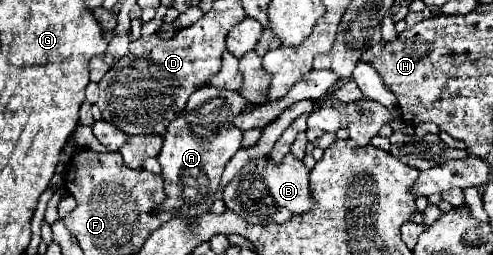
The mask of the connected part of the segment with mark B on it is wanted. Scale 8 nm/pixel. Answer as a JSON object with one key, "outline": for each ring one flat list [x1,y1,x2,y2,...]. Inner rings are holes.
{"outline":[[291,153,285,155,283,163,279,167,269,165,265,157,257,161,249,161,233,181,223,191,223,201,227,209,233,209,239,217,243,217,249,223,269,225,269,223,285,223,289,217,311,211,317,201,309,191,309,169,303,161,295,159]]}

